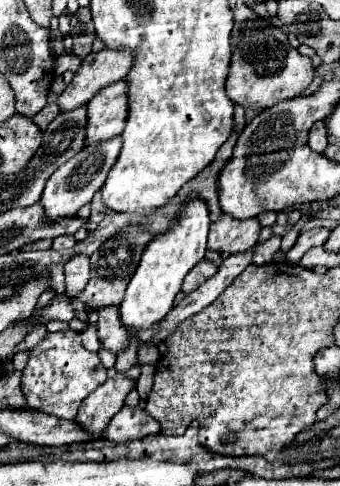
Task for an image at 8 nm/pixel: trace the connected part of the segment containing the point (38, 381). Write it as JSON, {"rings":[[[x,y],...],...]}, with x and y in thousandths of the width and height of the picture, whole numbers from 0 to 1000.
{"rings":[[[212,677],[141,685],[100,718],[88,718],[88,743],[65,763],[65,809],[94,842],[124,850],[218,862],[235,829],[312,784],[312,759],[294,747],[288,726],[265,726],[241,714],[235,689]]]}

